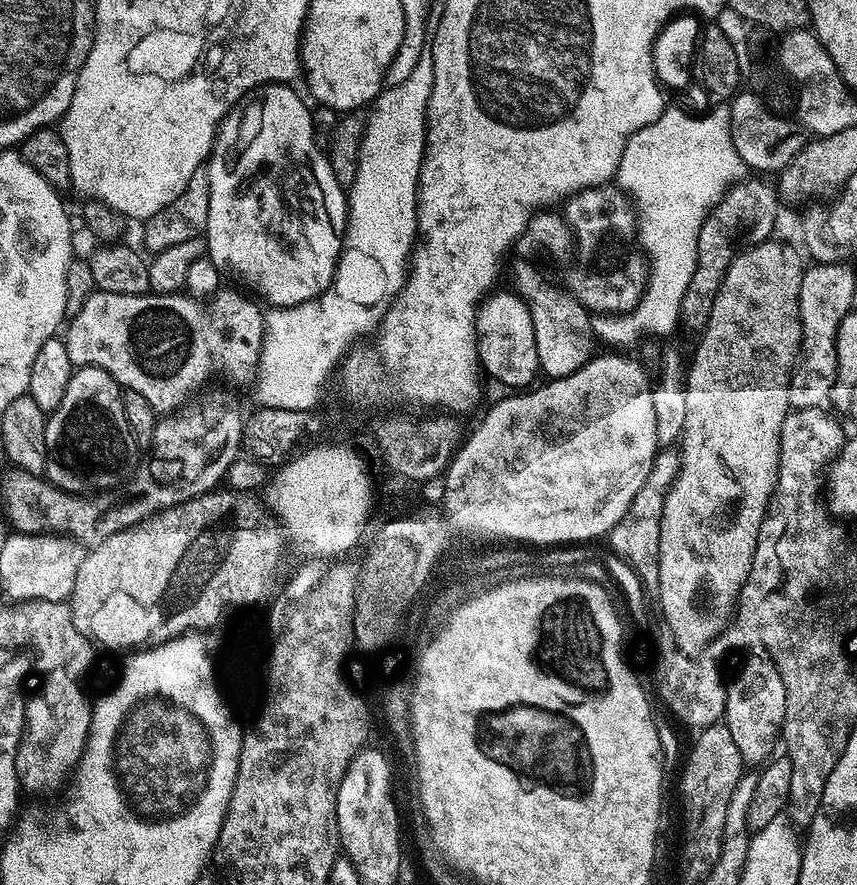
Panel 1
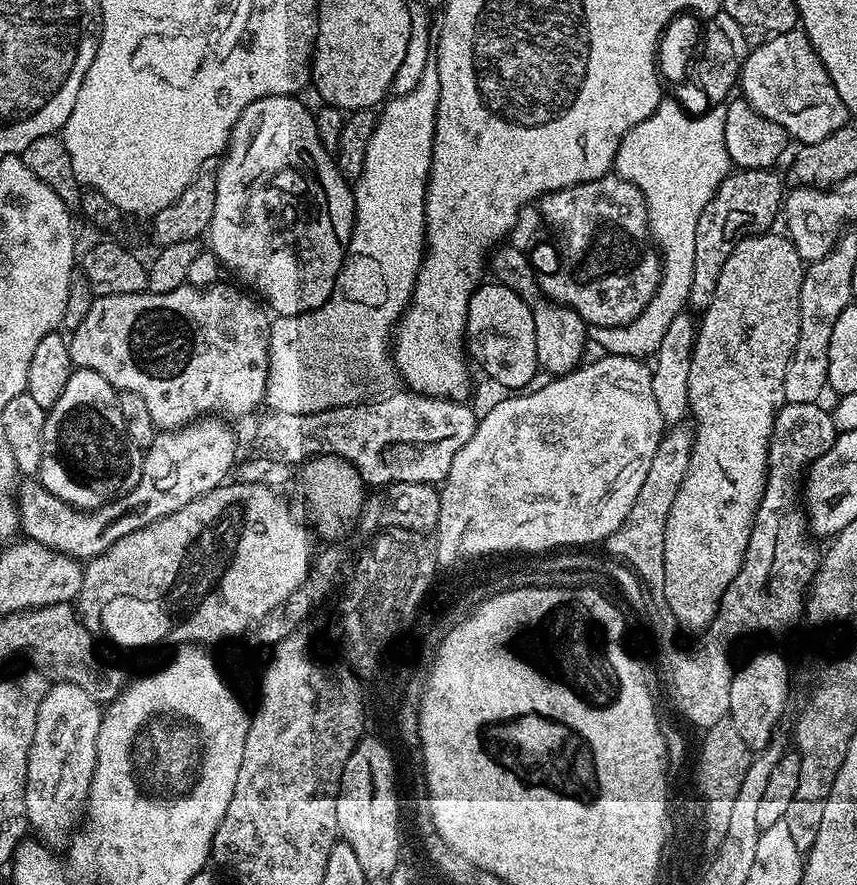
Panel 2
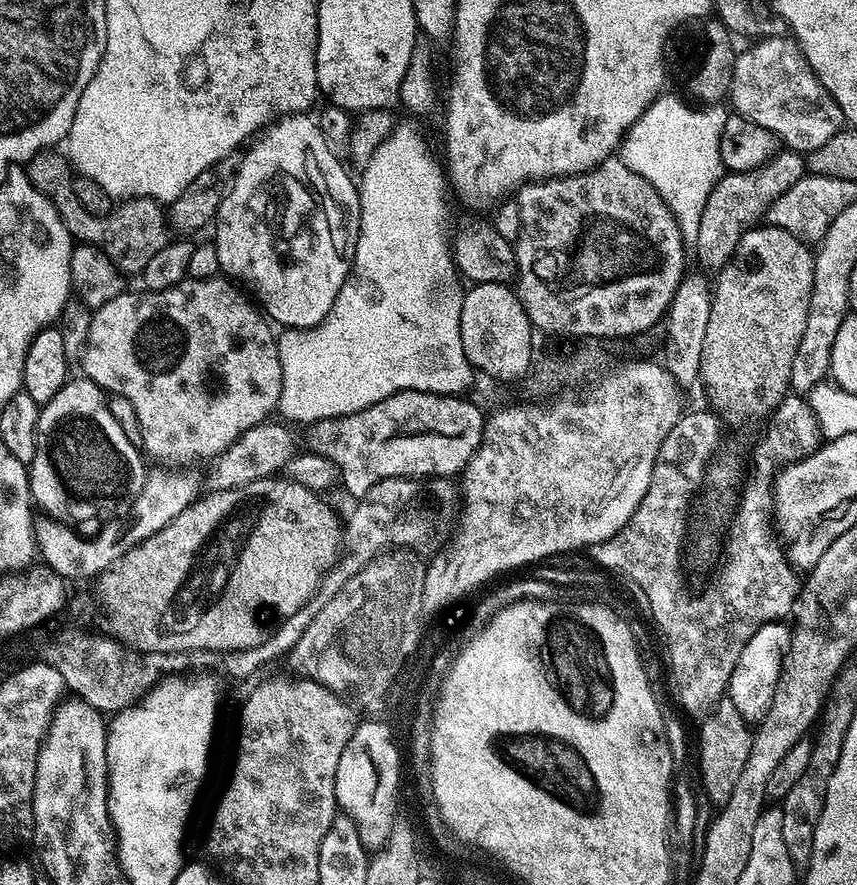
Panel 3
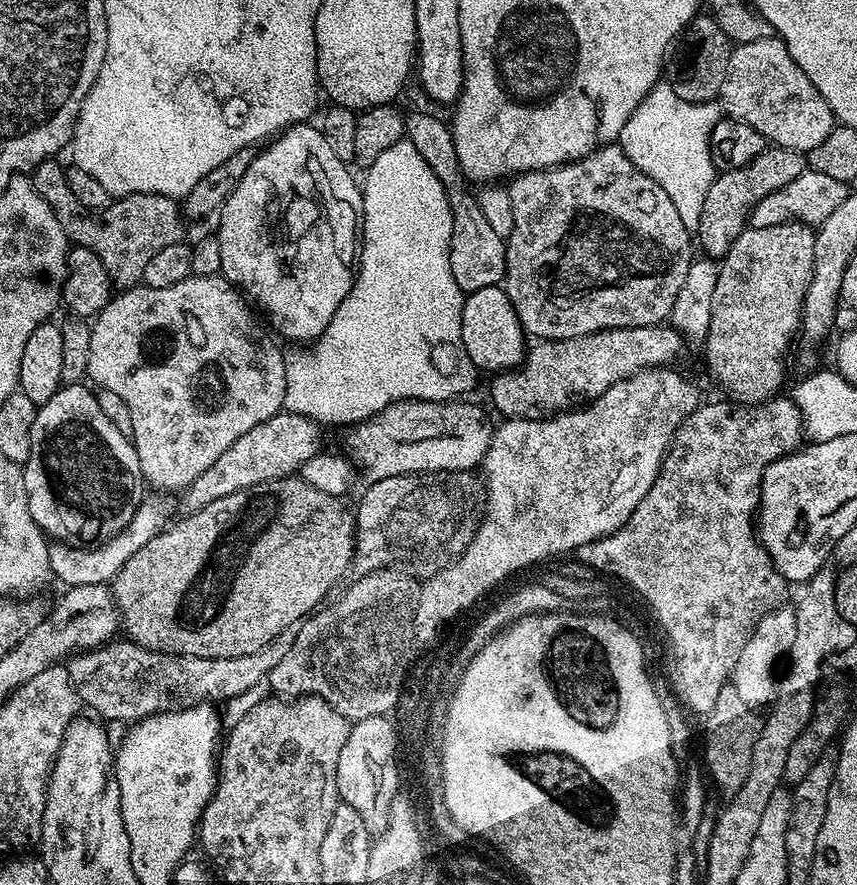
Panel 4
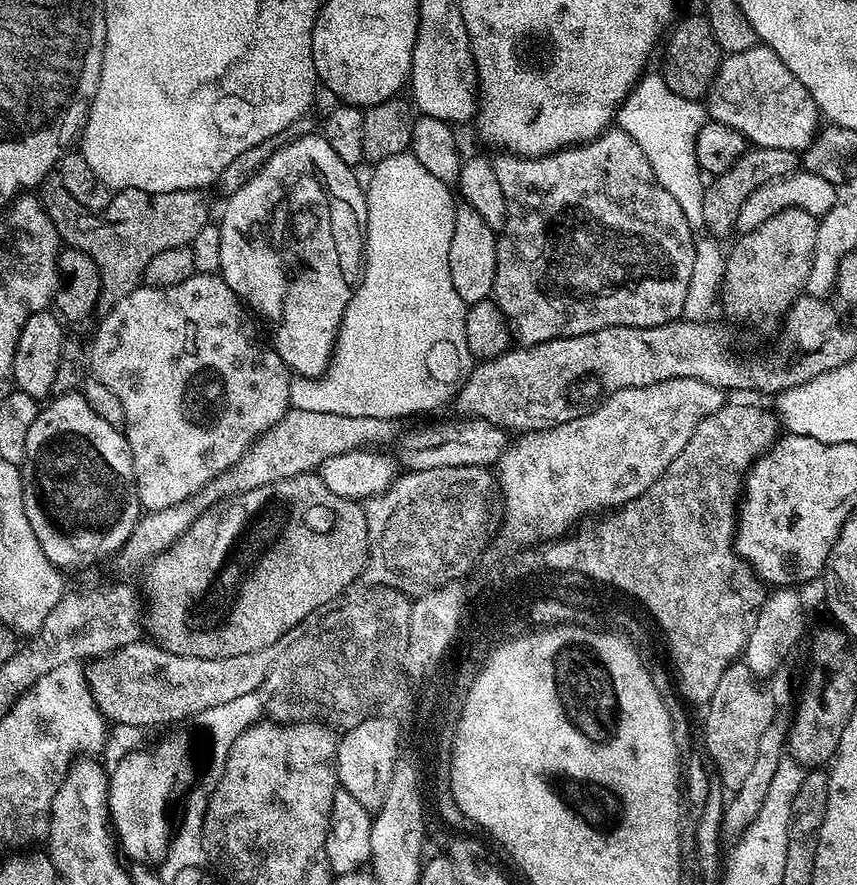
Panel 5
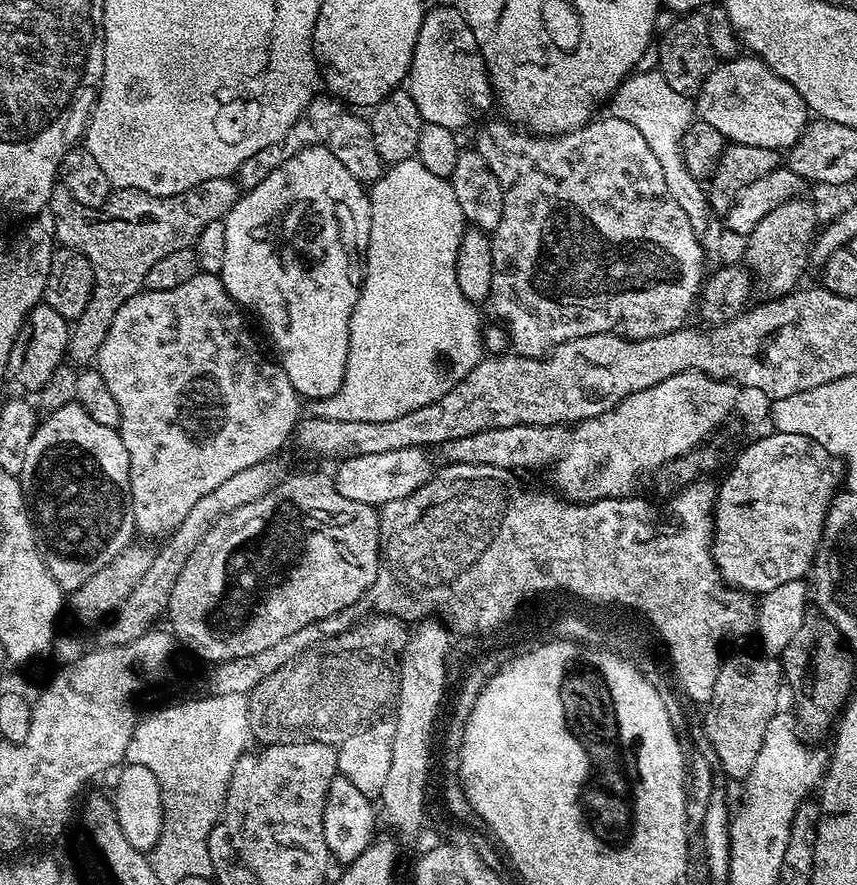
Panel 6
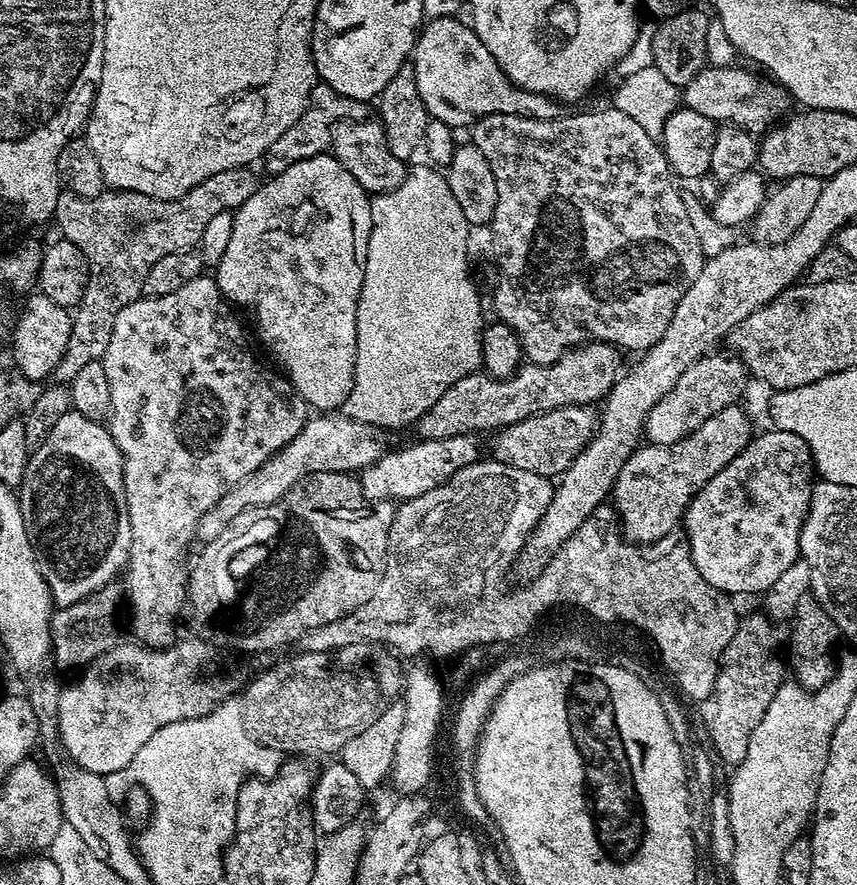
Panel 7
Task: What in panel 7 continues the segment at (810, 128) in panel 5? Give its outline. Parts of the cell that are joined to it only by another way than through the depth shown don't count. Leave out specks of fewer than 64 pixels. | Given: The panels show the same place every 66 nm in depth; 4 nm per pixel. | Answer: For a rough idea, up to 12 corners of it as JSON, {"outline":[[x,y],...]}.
{"outline":[[705,68],[685,107],[758,136],[789,113],[778,84],[742,68]]}

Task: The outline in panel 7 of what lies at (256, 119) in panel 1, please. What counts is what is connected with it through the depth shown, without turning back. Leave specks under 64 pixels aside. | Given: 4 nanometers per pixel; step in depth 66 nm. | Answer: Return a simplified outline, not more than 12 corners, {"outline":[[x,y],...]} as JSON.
{"outline":[[325,154],[234,213],[214,279],[309,409],[354,386],[372,201]]}

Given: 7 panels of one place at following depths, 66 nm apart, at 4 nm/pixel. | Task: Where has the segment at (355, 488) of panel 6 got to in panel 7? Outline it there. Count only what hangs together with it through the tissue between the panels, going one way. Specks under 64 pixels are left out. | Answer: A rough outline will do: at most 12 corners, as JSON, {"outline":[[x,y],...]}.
{"outline":[[475,435],[417,439],[359,473],[368,502],[413,500],[481,459]]}

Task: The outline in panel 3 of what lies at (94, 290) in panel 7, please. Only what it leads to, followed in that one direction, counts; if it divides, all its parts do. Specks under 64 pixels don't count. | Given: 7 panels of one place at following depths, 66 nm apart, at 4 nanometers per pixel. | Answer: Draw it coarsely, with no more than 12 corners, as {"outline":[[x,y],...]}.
{"outline":[[65,153],[26,165],[73,241],[100,248],[126,274],[170,243],[159,200],[136,198],[95,216],[74,194]]}

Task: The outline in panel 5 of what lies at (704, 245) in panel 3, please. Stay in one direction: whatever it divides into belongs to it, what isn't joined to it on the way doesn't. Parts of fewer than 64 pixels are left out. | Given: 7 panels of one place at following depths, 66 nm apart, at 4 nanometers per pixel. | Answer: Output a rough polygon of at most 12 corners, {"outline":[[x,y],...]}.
{"outline":[[749,147],[705,187],[704,228],[733,235],[746,198],[791,176],[790,149]]}

